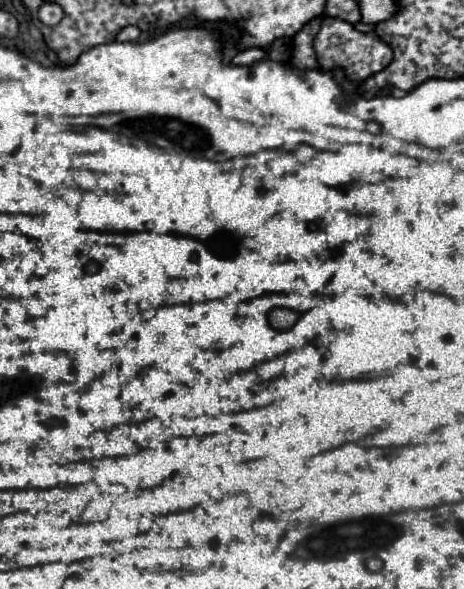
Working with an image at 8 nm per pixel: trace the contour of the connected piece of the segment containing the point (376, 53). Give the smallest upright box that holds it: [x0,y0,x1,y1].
[313,16,393,84]

